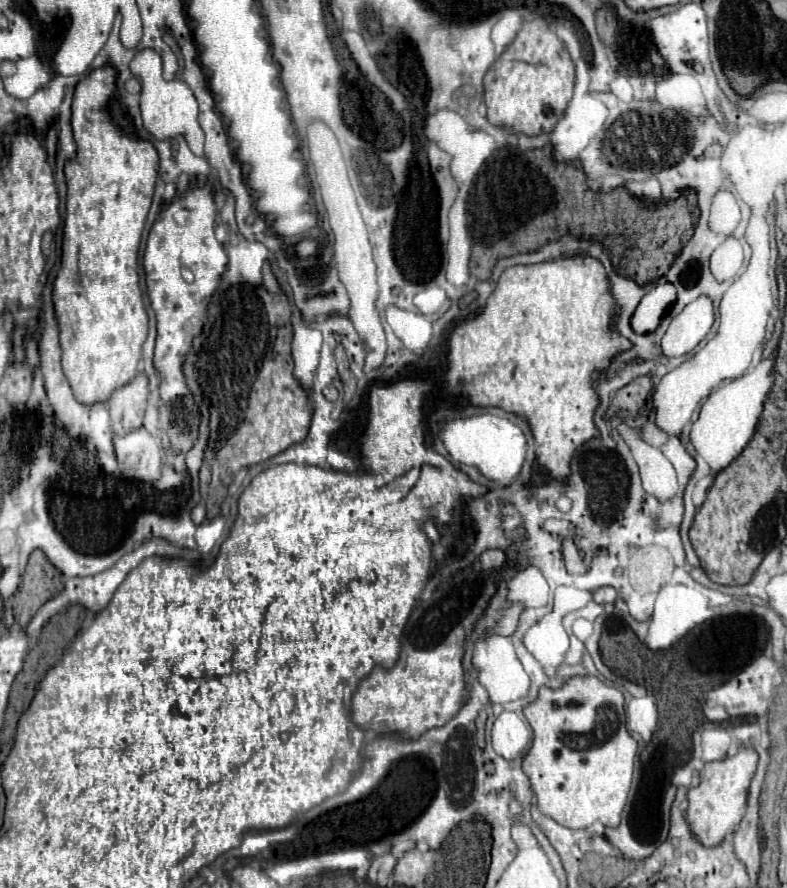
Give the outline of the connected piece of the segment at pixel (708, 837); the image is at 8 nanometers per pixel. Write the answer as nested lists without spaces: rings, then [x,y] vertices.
[[[741,748],[733,758],[721,762],[709,762],[701,768],[701,782],[687,794],[687,822],[691,822],[691,832],[703,846],[717,846],[725,836],[729,836],[741,822],[747,806],[747,792],[757,766],[757,752],[753,748]]]

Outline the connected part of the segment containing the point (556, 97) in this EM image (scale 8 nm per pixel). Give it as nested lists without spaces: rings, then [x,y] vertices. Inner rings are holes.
[[[531,16],[525,20],[513,44],[485,74],[487,120],[493,126],[513,130],[517,136],[539,136],[551,132],[573,96],[573,84],[575,66],[567,46],[557,34],[553,34],[545,18]]]

